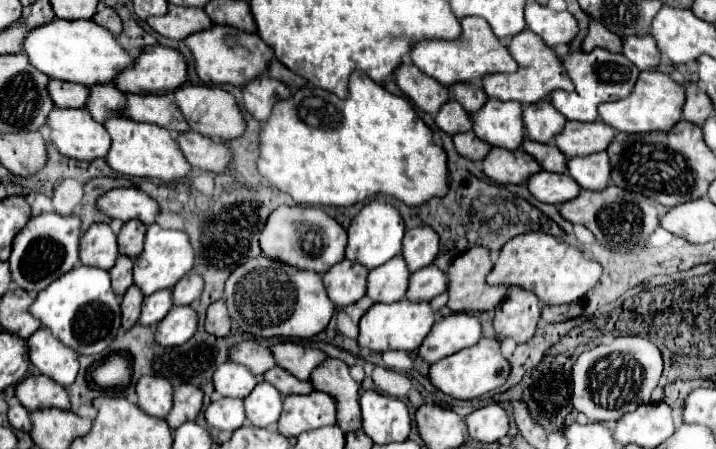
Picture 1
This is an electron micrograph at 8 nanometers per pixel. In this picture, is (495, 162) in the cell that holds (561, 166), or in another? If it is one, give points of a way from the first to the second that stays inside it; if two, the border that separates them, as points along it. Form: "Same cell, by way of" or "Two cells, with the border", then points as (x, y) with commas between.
Two cells, with the border (522, 149), (525, 152), (527, 152), (527, 154), (530, 154), (531, 156), (533, 156), (533, 158), (537, 159), (537, 162), (541, 165), (542, 170)

